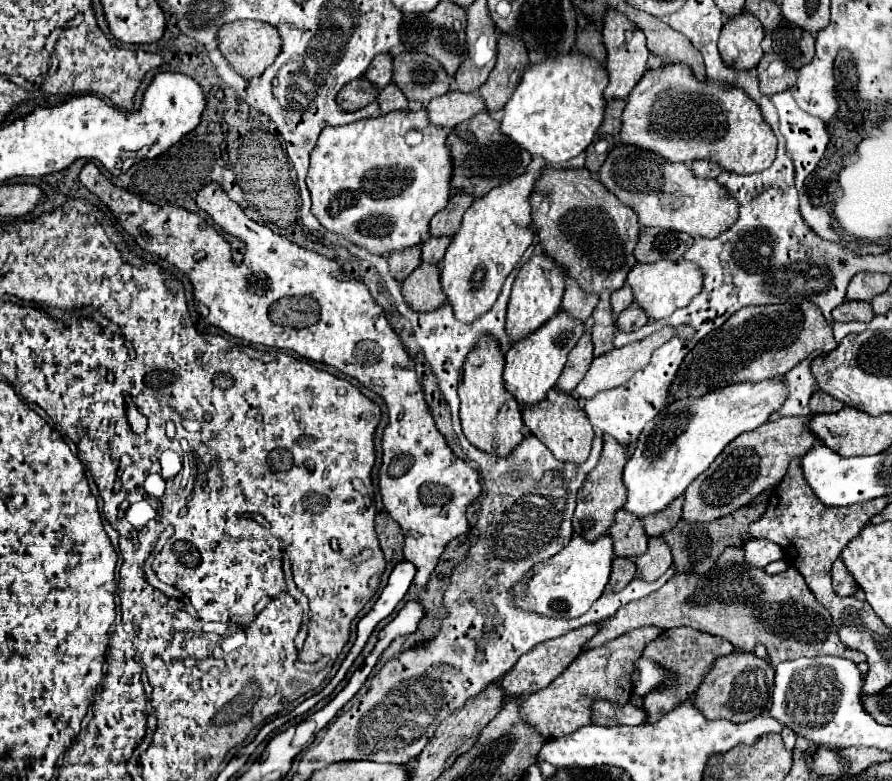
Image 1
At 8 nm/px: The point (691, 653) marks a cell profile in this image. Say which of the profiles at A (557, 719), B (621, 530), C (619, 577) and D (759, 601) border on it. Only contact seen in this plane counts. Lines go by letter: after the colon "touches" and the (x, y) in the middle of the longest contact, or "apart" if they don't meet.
A: touches (650, 641)
B: apart
C: apart
D: touches (703, 631)

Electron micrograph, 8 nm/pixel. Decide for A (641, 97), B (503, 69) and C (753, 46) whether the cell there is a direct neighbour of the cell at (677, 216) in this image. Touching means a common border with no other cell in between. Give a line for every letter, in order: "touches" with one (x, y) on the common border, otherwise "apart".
A: touches (654, 153)
B: apart
C: apart

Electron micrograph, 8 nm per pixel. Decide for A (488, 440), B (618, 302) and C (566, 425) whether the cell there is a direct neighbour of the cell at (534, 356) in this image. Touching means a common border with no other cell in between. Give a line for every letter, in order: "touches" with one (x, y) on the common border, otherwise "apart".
A: touches (504, 384)
B: apart
C: touches (539, 401)

